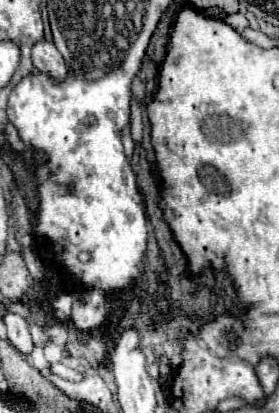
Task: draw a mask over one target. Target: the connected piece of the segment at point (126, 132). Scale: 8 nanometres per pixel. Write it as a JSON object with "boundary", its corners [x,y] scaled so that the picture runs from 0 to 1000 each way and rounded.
{"boundary":[[[459,300],[434,320],[434,339],[444,354],[444,368],[459,385],[477,375],[484,349],[470,332],[470,305]]]}

